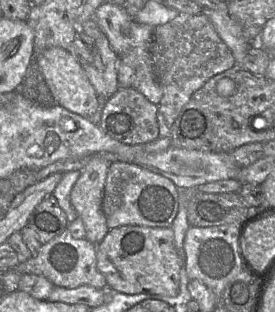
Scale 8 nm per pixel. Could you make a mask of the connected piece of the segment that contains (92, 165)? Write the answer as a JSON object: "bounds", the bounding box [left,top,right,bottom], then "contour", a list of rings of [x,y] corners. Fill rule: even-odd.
{"bounds":[70,157,110,245],"contour":[[[103,157],[88,158],[70,193],[72,207],[83,221],[86,239],[95,245],[98,245],[109,231],[102,209],[109,166],[110,162]]]}

